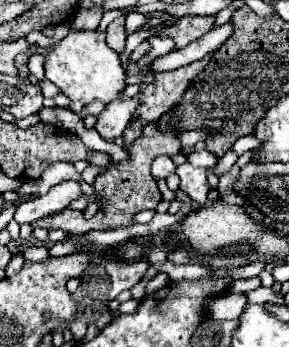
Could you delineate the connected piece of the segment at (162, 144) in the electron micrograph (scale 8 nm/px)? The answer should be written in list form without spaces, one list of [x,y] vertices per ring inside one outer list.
[[[146,124],[142,128],[142,136],[132,144],[132,148],[128,150],[130,158],[122,164],[110,164],[106,174],[98,176],[94,180],[94,192],[96,192],[96,200],[100,204],[100,210],[96,212],[96,216],[92,220],[84,219],[79,211],[70,208],[64,209],[54,216],[46,216],[42,220],[38,220],[36,224],[32,224],[34,228],[46,228],[46,230],[64,230],[73,235],[79,235],[91,230],[114,230],[114,228],[124,228],[124,226],[132,226],[134,224],[134,216],[142,210],[154,210],[158,206],[158,202],[162,200],[154,178],[150,176],[150,164],[158,158],[158,156],[172,156],[170,152],[180,152],[180,144],[176,140],[178,132],[160,132],[158,124]]]

